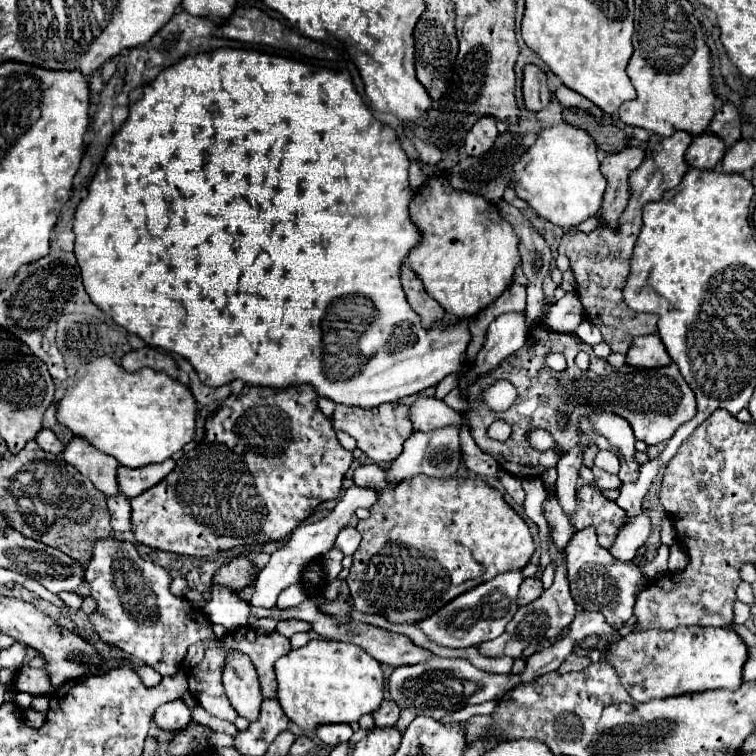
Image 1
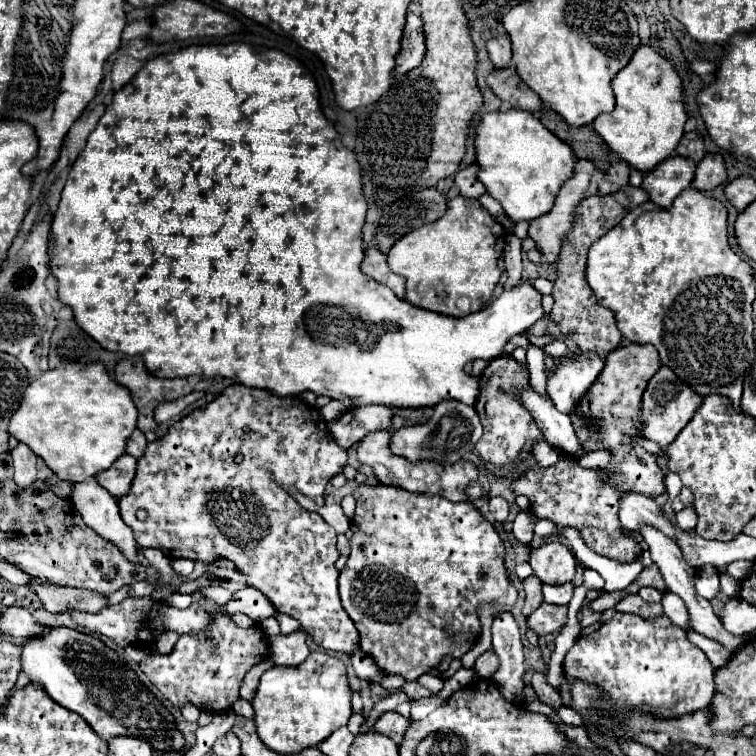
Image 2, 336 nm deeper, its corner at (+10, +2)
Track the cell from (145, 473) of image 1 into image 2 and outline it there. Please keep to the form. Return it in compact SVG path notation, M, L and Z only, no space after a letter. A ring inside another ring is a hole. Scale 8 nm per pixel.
M125 454L125 456L121 456L121 460L113 462L111 468L107 468L105 472L99 472L95 478L105 490L111 492L113 498L119 498L129 492L135 470L137 470L137 460L129 454Z

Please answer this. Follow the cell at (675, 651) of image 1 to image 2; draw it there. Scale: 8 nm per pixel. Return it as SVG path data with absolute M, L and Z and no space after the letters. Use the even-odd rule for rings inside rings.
M617 612L599 630L577 638L565 656L563 670L569 682L581 680L603 690L607 700L595 702L593 708L609 720L617 720L619 714L617 722L633 708L655 718L679 718L705 708L715 694L713 664L667 616L645 620Z

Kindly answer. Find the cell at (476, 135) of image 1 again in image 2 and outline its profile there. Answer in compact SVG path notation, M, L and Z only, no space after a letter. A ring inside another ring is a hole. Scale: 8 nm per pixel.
M467 166L457 172L455 186L459 188L461 196L479 198L481 194L485 194L485 186L477 180L477 170L479 170L479 166Z

